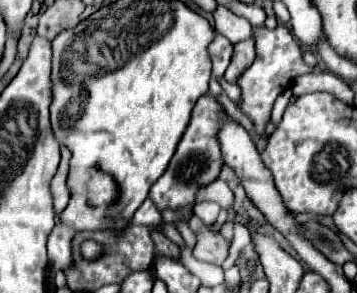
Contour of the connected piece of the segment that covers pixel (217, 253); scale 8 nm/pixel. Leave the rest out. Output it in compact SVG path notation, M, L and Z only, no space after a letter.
M195 215L189 219L189 227L197 239L197 243L193 247L193 255L201 261L223 265L223 261L227 259L227 251L229 251L231 243L221 233L203 227Z

